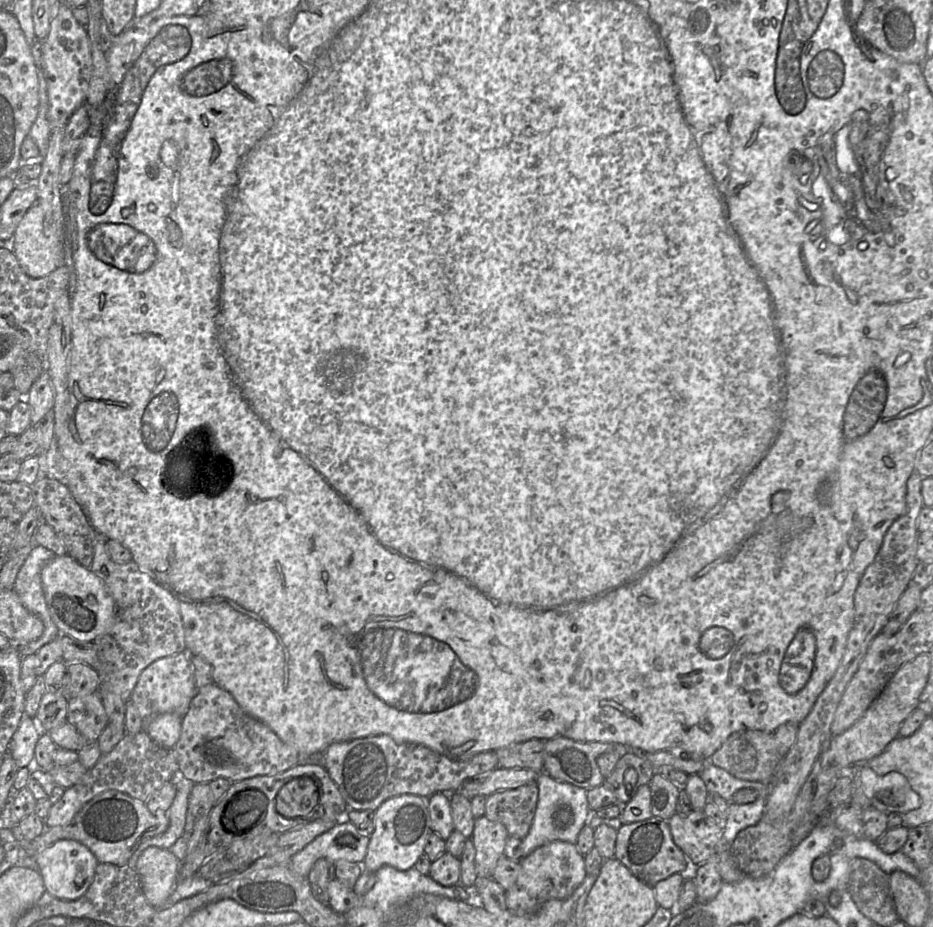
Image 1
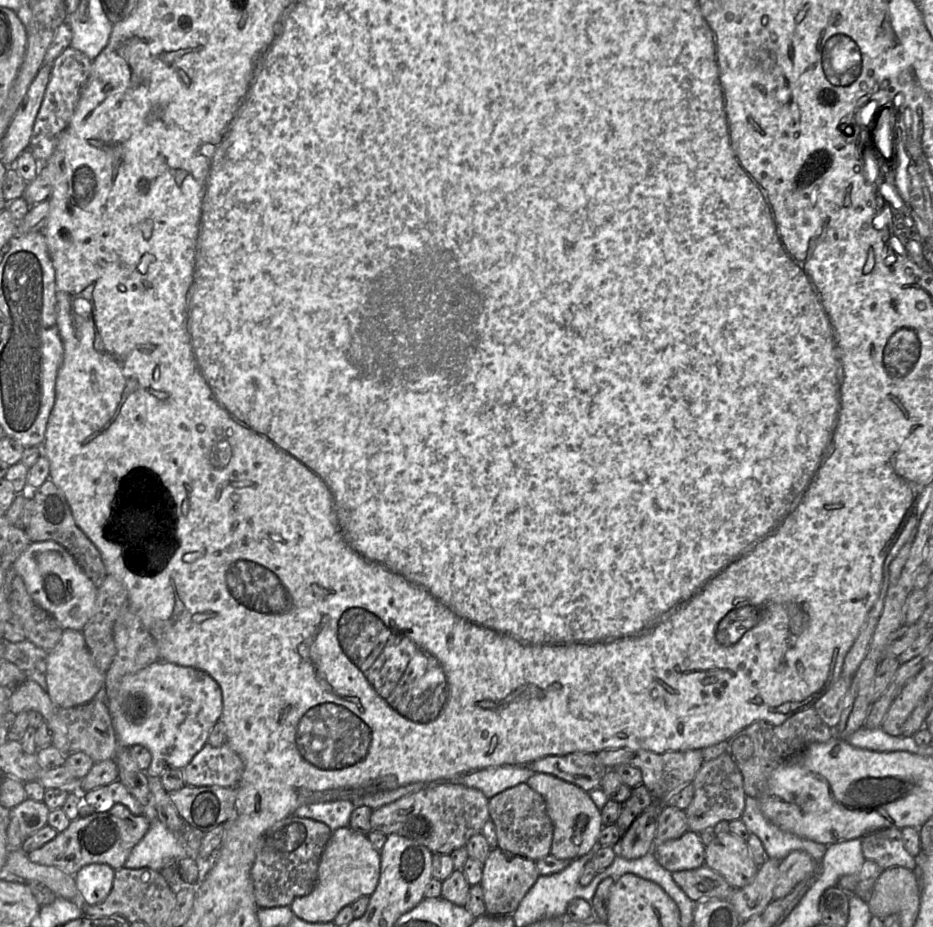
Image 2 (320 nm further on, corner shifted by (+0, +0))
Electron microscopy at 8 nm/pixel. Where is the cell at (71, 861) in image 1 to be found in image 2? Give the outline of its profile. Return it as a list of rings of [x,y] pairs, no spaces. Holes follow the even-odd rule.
[[[101,863],[85,865],[74,875],[76,885],[86,905],[99,904],[108,897],[114,875],[115,869]]]

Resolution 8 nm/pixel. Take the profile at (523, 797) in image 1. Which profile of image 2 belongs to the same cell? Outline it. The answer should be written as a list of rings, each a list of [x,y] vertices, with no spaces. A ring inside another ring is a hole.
[[[526,783],[506,789],[489,799],[489,815],[494,822],[497,847],[506,853],[537,861],[550,854],[553,823],[545,799]]]

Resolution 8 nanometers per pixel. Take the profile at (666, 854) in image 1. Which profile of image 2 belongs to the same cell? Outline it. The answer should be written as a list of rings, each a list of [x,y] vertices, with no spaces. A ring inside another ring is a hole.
[[[688,830],[681,837],[658,845],[655,845],[654,838],[654,847],[652,852],[658,863],[663,868],[669,872],[675,872],[693,870],[703,866],[705,864],[705,847],[706,846],[701,841],[699,834],[692,830]]]

